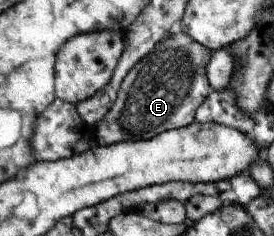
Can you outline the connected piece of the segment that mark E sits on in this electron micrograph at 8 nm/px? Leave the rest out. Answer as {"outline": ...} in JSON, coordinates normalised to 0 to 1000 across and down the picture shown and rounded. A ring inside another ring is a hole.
{"outline":[[[679,140],[609,144],[540,233],[500,258],[438,352],[394,479],[347,521],[347,614],[398,619],[438,597],[536,593],[599,555],[708,513],[719,453],[770,390],[748,284],[766,216]]]}

